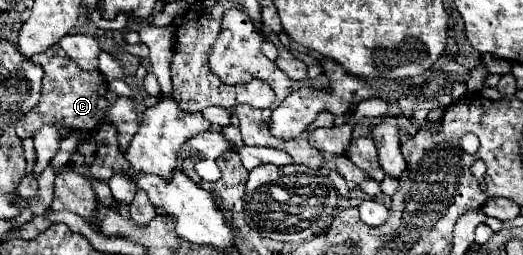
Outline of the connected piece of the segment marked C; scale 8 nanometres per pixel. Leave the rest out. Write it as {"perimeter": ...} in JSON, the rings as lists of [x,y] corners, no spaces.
{"perimeter":[[[60,45],[50,47],[46,53],[38,53],[32,57],[34,63],[38,63],[44,69],[44,79],[42,79],[42,97],[38,107],[42,111],[28,111],[18,123],[16,123],[16,135],[20,139],[34,139],[36,131],[44,125],[56,125],[60,127],[60,139],[66,139],[72,133],[84,131],[92,133],[98,131],[104,123],[114,125],[118,131],[118,147],[124,153],[132,141],[132,137],[138,131],[138,115],[134,101],[128,97],[118,97],[114,103],[106,99],[108,91],[108,81],[100,71],[84,71],[80,69],[64,51]]]}

